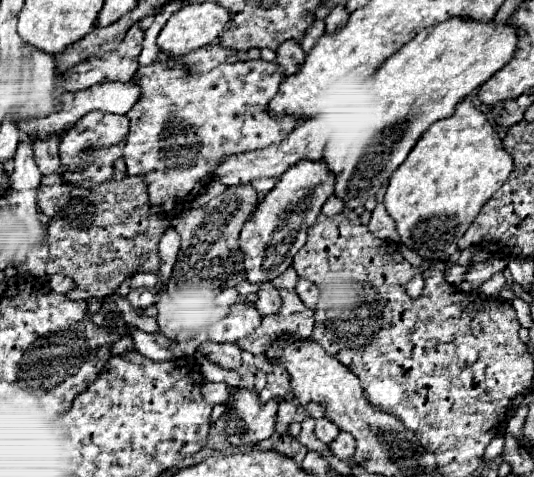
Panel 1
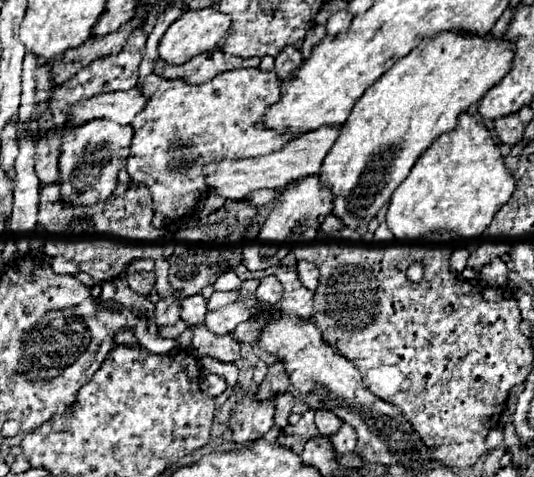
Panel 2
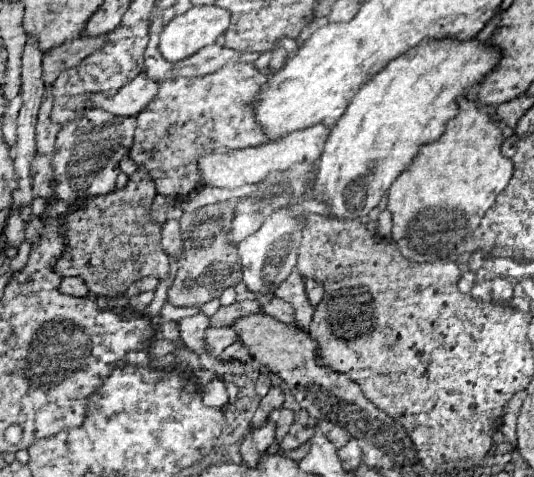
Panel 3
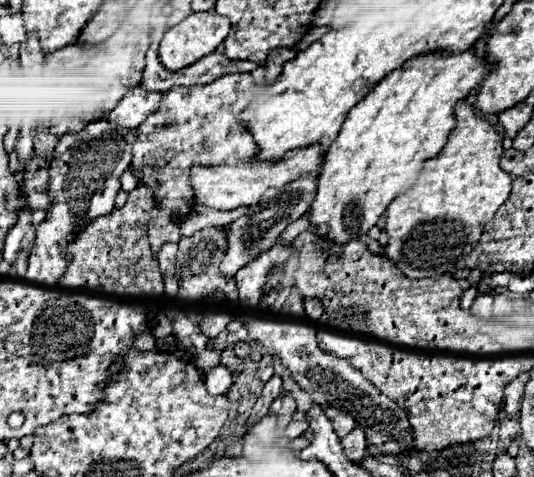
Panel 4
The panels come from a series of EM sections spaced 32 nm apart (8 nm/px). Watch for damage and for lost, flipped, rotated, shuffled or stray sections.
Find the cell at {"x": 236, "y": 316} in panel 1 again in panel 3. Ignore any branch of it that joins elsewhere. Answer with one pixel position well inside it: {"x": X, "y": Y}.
{"x": 217, "y": 339}

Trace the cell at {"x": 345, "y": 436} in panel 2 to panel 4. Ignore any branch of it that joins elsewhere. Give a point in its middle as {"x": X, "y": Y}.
{"x": 354, "y": 446}

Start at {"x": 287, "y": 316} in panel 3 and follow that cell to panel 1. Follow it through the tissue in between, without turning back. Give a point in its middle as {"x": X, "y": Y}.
{"x": 269, "y": 300}

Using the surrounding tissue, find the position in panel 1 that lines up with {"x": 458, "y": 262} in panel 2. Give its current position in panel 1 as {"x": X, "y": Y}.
{"x": 459, "y": 278}

